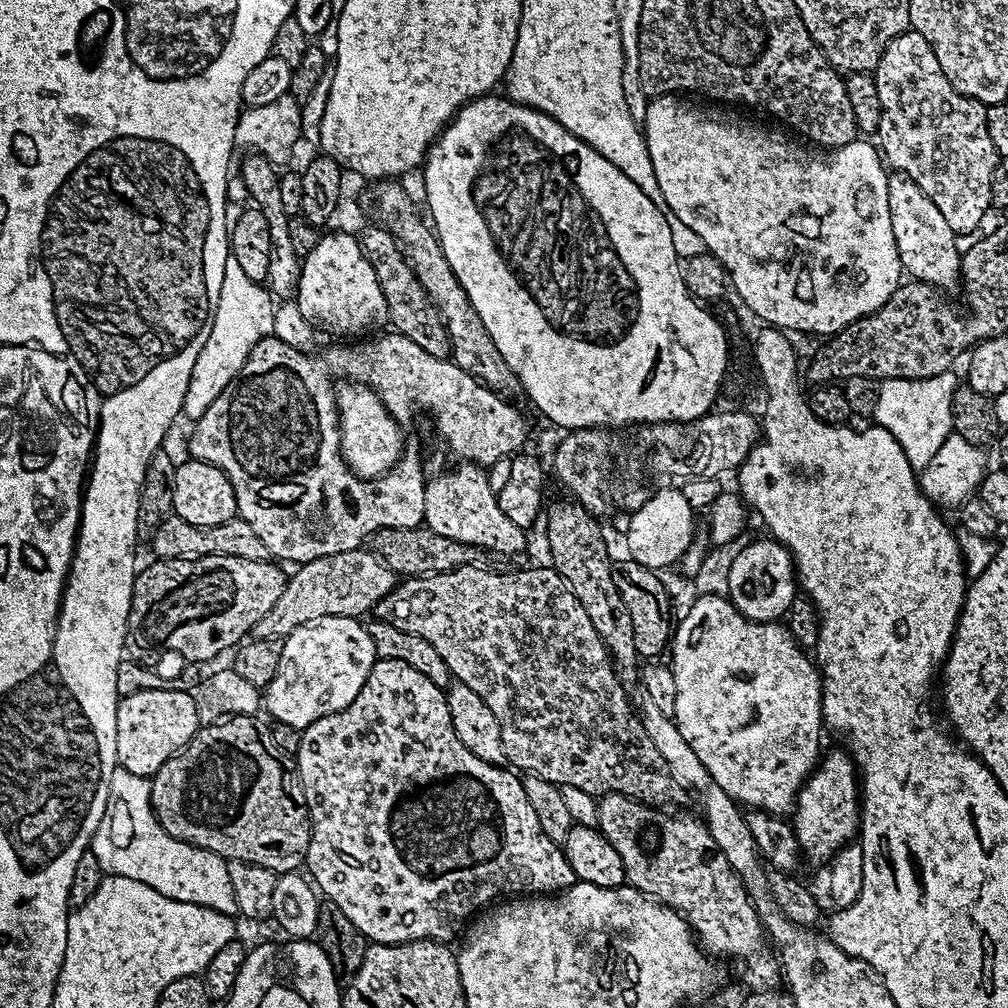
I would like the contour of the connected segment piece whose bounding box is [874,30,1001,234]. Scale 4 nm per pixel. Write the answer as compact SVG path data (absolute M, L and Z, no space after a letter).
M911 30L888 43L874 75L878 86L878 102L882 106L878 144L883 159L891 167L893 164L897 173L913 180L922 194L926 194L926 198L930 198L930 202L942 210L942 218L950 222L952 232L963 234L974 231L983 222L984 211L989 211L992 203L990 182L994 166L1001 158L994 150L994 142L990 142L990 134L986 134L985 105L963 96L954 90L954 86L950 86L946 74L942 74L942 66L938 66L938 58L934 58L930 42L926 42L922 34Z

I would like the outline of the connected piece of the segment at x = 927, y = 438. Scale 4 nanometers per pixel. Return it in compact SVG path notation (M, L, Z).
M949 370L934 378L921 380L885 380L880 386L878 410L874 420L879 427L885 428L902 446L910 466L923 470L930 466L930 458L938 454L942 442L953 435L952 399L958 386L955 371Z

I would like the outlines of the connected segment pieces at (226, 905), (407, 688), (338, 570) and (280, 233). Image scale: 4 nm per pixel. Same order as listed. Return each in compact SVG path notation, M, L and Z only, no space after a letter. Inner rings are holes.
M116 767L110 778L106 810L102 814L102 822L98 826L98 830L92 835L90 850L98 858L105 873L146 882L146 886L158 890L158 894L166 894L166 898L174 898L178 902L206 906L210 910L218 910L230 917L237 915L234 890L230 887L228 861L210 850L195 848L193 844L182 842L178 838L166 834L166 830L162 830L152 809L152 782L147 776L130 774L130 770Z
M377 659L376 664L370 670L370 674L366 678L366 682L362 686L362 690L358 690L354 702L350 702L350 706L346 706L340 712L332 712L328 716L318 718L310 727L301 731L300 748L296 751L294 759L296 761L296 771L300 774L300 785L304 791L304 797L306 798L308 817L312 820L312 837L310 838L310 846L308 847L308 855L306 857L306 869L308 868L308 871L306 871L307 875L310 877L311 883L315 885L321 893L324 891L325 893L323 895L327 897L327 899L332 900L334 906L338 906L338 910L342 910L342 914L346 914L346 918L350 918L350 922L354 922L354 926L358 926L358 930L364 935L365 940L371 943L405 944L411 940L439 940L441 942L452 942L452 939L456 936L456 931L458 931L460 927L462 927L461 929L465 927L469 917L479 913L485 906L491 905L493 901L497 899L495 896L498 895L499 892L508 892L504 894L555 894L577 883L574 870L570 866L568 859L564 857L563 847L556 844L550 838L546 838L546 834L542 834L542 826L538 826L538 818L534 815L534 810L530 807L530 802L526 802L526 790L524 789L523 779L521 779L515 771L507 770L508 772L500 772L504 770L501 770L497 765L482 762L482 758L474 758L474 754L470 754L470 750L466 750L466 746L462 746L462 738L458 738L458 734L450 722L450 710L448 709L448 697L445 689L434 686L434 682L430 682L430 678L426 678L426 674L418 674L418 670L414 670L414 666L406 666L406 662Z
M363 547L323 556L308 564L299 565L295 571L293 576L291 573L287 577L282 598L278 598L278 602L270 606L270 611L263 618L258 618L251 630L253 637L278 640L298 630L298 626L313 624L315 620L327 616L364 618L398 583L396 573L389 570L375 552Z
M248 154L240 164L240 180L248 191L248 196L253 205L266 214L266 222L269 223L270 235L270 263L268 269L269 291L280 300L291 299L300 281L301 257L294 251L294 244L290 239L289 222L291 217L286 214L282 206L282 190L280 189L280 176L277 165L272 164L265 156L259 154Z

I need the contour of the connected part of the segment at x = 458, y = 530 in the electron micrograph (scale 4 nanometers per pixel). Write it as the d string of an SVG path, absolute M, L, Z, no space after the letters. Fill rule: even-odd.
M460 462L457 468L444 472L427 481L424 485L424 524L434 534L442 534L446 538L454 538L454 542L466 542L475 548L484 549L485 553L497 552L500 556L516 556L524 548L525 529L514 526L506 514L502 514L502 506L498 506L496 492L490 490L488 473L479 464Z

